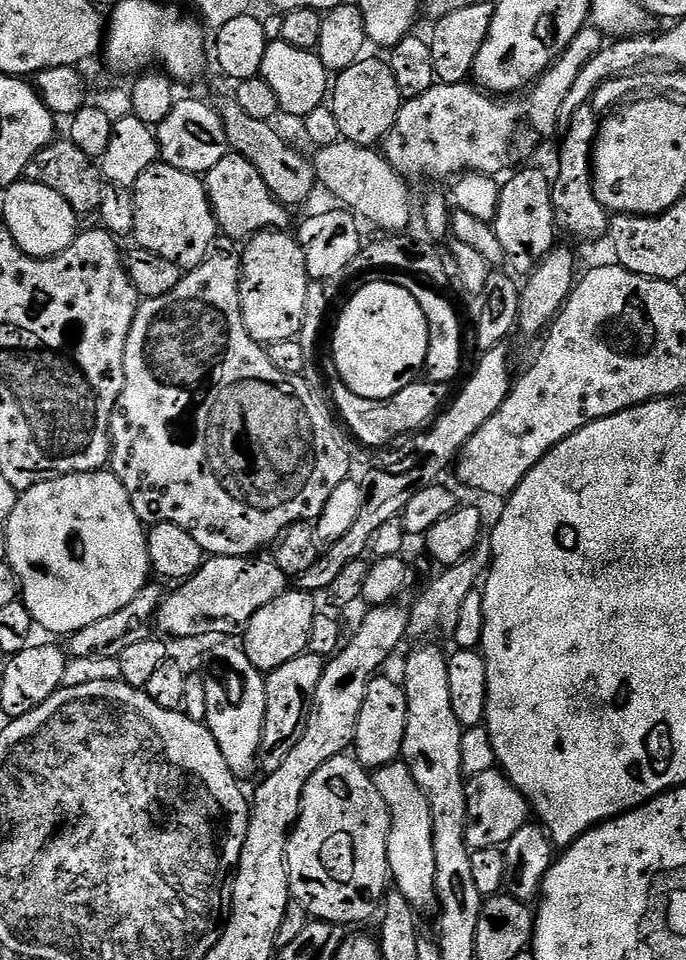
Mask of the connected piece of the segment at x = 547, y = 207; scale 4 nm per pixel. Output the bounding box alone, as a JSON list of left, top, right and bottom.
[491,168,558,274]

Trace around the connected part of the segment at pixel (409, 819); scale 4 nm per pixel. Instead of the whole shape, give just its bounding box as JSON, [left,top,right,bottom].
[371,762,438,913]

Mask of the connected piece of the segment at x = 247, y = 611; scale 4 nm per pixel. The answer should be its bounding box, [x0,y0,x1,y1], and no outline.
[154,556,288,638]

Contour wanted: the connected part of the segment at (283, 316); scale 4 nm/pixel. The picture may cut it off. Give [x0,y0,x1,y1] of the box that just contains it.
[240,230,308,345]

